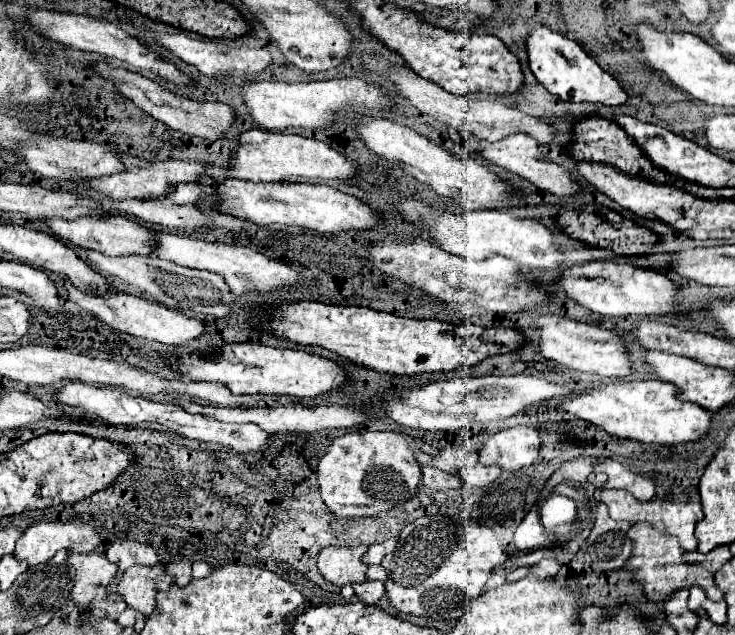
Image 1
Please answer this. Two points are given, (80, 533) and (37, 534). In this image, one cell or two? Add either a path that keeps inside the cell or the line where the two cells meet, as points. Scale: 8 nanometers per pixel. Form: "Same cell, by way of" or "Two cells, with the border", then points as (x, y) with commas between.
Same cell, by way of (58, 531)

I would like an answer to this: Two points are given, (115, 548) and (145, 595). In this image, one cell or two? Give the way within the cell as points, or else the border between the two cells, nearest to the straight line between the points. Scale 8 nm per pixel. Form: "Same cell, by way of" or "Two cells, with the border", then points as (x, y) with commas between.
Two cells, with the border (119, 578), (121, 577), (121, 574), (124, 574), (127, 571), (127, 568), (133, 567), (135, 564), (144, 564), (153, 567), (158, 562), (159, 558)

